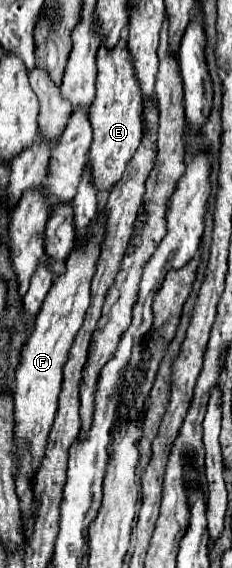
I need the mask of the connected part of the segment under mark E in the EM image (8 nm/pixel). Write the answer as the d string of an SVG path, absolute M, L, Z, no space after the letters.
M121 39L115 49L99 49L97 53L97 97L89 109L93 143L89 149L91 181L97 191L109 191L125 173L127 163L141 143L141 91L135 79L127 41Z

